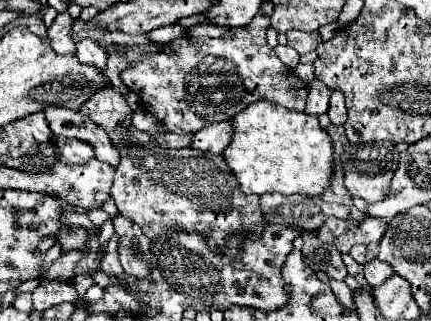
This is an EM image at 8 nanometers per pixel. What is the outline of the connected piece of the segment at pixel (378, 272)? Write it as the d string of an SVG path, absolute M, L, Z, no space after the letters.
M371 260L367 266L365 266L365 280L369 282L369 286L381 286L387 278L391 278L393 276L393 266L389 266L389 264L385 264L385 262L381 262L381 260Z

